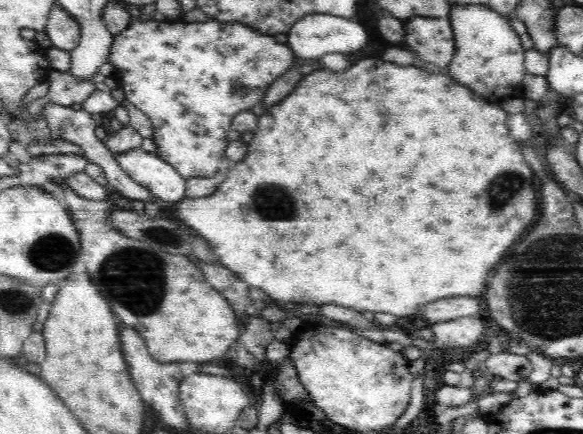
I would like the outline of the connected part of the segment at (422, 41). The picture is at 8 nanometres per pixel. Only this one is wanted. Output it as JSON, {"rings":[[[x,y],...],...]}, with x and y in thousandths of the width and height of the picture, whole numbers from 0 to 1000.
{"rings":[[[708,37],[691,60],[695,106],[707,108],[708,120],[715,120],[729,143],[756,157],[774,147],[782,101],[768,39]]]}

